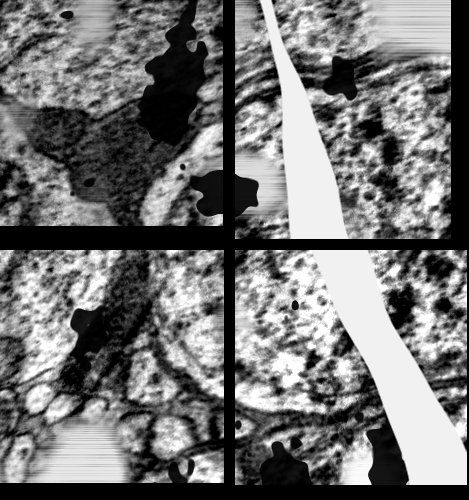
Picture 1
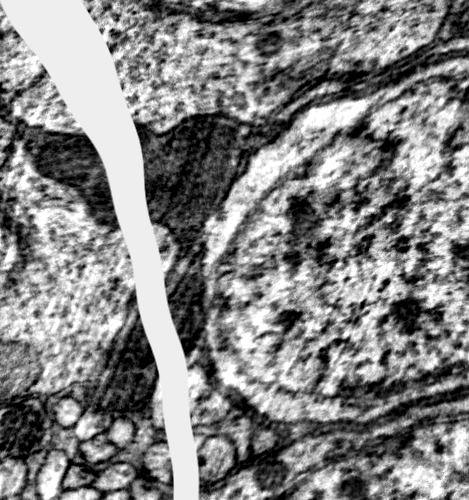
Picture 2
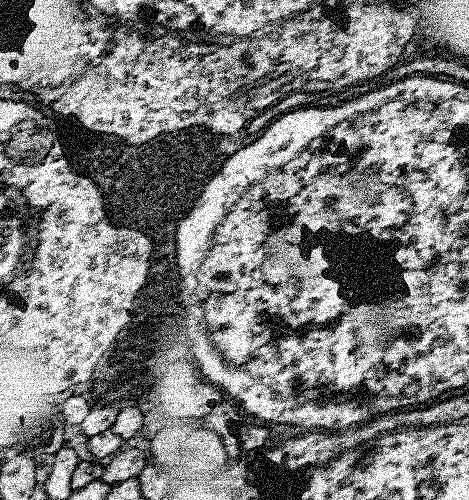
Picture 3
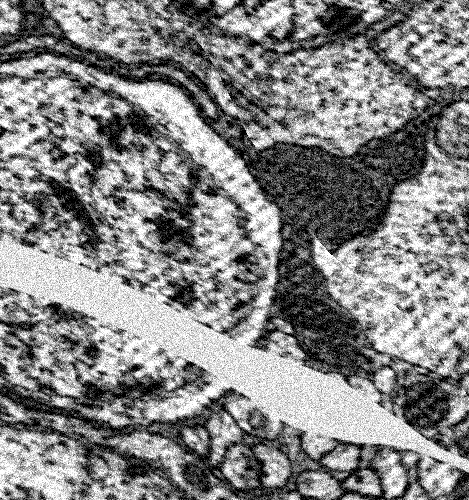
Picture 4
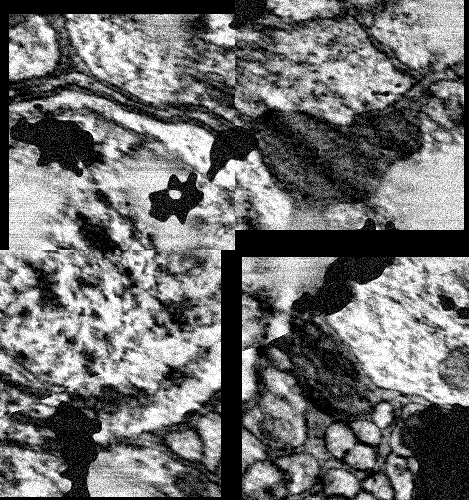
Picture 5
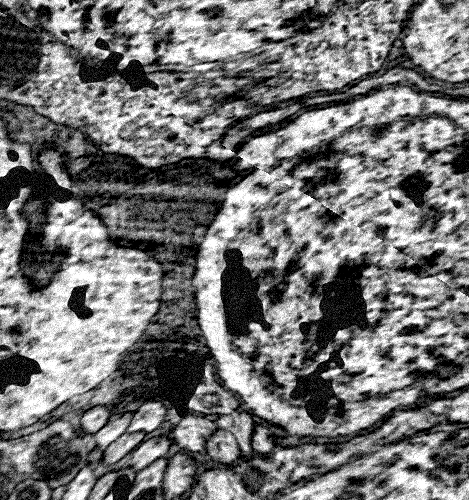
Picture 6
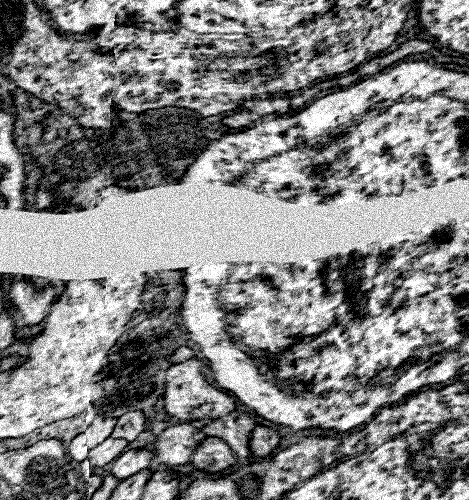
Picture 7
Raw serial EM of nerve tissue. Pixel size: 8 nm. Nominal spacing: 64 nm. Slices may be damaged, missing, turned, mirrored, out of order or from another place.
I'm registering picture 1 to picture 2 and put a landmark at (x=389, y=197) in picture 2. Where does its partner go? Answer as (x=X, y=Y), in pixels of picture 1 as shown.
(x=370, y=175)

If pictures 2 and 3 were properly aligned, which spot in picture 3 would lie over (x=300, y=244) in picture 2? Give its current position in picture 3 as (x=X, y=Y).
(x=276, y=239)

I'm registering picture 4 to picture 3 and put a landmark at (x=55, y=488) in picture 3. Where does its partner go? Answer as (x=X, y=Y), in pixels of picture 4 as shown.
(x=397, y=483)

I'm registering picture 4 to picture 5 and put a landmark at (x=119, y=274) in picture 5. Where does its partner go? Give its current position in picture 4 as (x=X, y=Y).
(x=110, y=248)

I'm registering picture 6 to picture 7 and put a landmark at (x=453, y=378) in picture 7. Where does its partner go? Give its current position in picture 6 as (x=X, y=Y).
(x=464, y=387)

